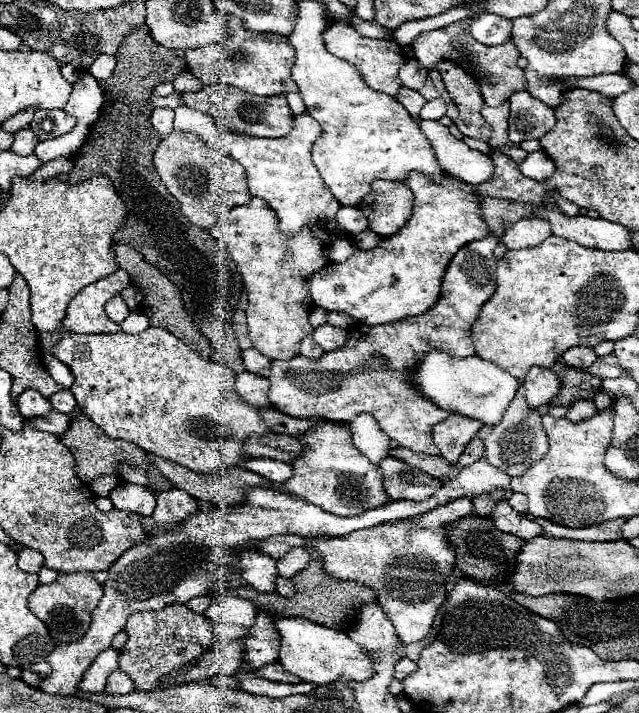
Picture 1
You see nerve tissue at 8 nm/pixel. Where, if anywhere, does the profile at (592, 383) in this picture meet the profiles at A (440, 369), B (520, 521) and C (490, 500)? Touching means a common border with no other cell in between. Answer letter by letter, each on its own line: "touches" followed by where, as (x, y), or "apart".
A: apart
B: apart
C: apart

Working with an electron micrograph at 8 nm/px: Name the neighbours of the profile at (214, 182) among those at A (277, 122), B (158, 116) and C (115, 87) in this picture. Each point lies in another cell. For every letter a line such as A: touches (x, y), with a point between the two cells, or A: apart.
A: apart
B: touches (167, 135)
C: touches (157, 173)

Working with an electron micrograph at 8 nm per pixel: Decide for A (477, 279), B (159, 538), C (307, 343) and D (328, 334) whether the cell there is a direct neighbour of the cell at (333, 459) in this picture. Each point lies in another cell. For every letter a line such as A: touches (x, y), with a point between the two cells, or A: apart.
A: touches (334, 421)
B: touches (329, 511)
C: apart
D: apart

